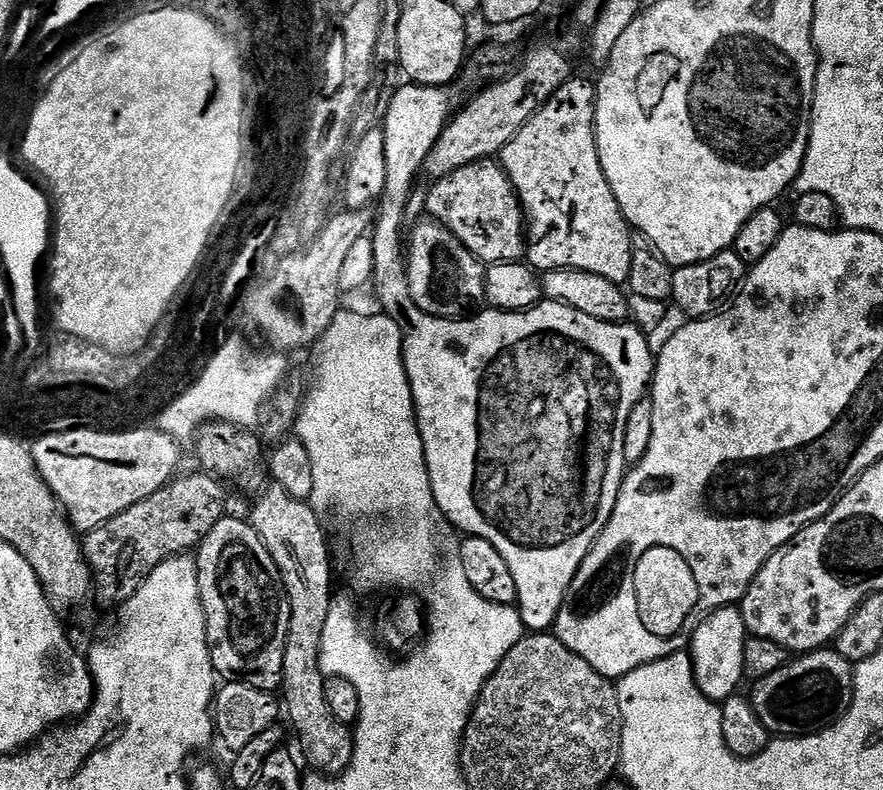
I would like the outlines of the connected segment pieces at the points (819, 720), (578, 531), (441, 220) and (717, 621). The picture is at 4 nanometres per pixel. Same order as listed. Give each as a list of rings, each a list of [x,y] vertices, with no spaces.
[[[817,650],[789,659],[774,674],[755,681],[750,699],[762,726],[773,737],[810,736],[835,724],[852,704],[854,666],[835,650]]]
[[[404,82],[397,92],[395,89],[388,97],[388,112],[384,116],[382,125],[386,138],[386,190],[380,195],[378,207],[375,209],[376,222],[370,233],[374,246],[374,274],[371,287],[376,288],[376,296],[380,299],[381,306],[384,307],[381,308],[383,315],[389,316],[400,327],[400,332],[404,336],[404,369],[410,382],[412,404],[416,408],[418,431],[422,434],[422,446],[426,454],[430,486],[434,490],[434,498],[438,502],[440,512],[451,527],[453,524],[454,527],[461,528],[464,536],[486,538],[486,542],[490,542],[490,546],[494,546],[494,550],[498,550],[498,554],[502,554],[506,566],[510,566],[510,574],[514,574],[514,586],[518,586],[516,604],[519,607],[525,629],[532,634],[544,634],[555,625],[564,595],[568,593],[568,587],[574,580],[574,574],[578,574],[578,566],[582,566],[586,554],[592,548],[592,543],[596,541],[598,534],[606,526],[606,522],[618,502],[620,487],[626,475],[626,465],[622,454],[626,418],[630,418],[630,410],[634,410],[634,406],[638,401],[645,399],[646,393],[649,391],[654,371],[654,353],[648,344],[647,335],[643,331],[640,333],[638,329],[631,328],[631,323],[611,324],[605,320],[590,318],[590,314],[582,314],[565,304],[541,302],[534,308],[528,308],[525,312],[483,310],[484,312],[477,311],[467,318],[451,320],[431,316],[418,310],[418,306],[414,306],[408,289],[406,248],[402,240],[400,244],[400,235],[405,235],[406,232],[404,211],[406,202],[414,191],[415,184],[412,183],[415,182],[416,175],[418,177],[421,175],[434,142],[438,142],[442,130],[454,115],[452,96],[448,91],[447,87],[435,88],[425,84]]]
[[[495,159],[479,160],[470,166],[462,166],[462,170],[454,170],[446,178],[435,181],[427,189],[428,210],[427,215],[437,224],[446,226],[485,265],[511,264],[520,262],[526,256],[526,225],[524,222],[524,208],[516,196],[510,178],[504,173],[504,168]]]
[[[729,606],[710,612],[698,626],[692,636],[690,655],[692,657],[692,673],[696,675],[696,685],[706,694],[709,700],[723,702],[737,695],[740,680],[745,679],[742,666],[742,654],[750,633],[742,618],[739,607]]]

